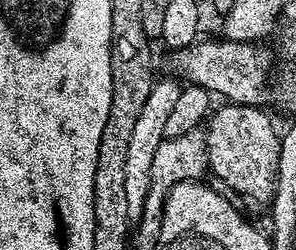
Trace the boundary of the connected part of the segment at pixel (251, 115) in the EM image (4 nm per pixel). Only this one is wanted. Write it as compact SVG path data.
M231 103L221 106L221 109L217 113L215 110L206 121L208 168L211 176L222 179L222 183L234 187L237 198L245 197L256 205L267 206L276 193L276 164L280 158L280 137L272 130L272 121L263 113L263 108Z

